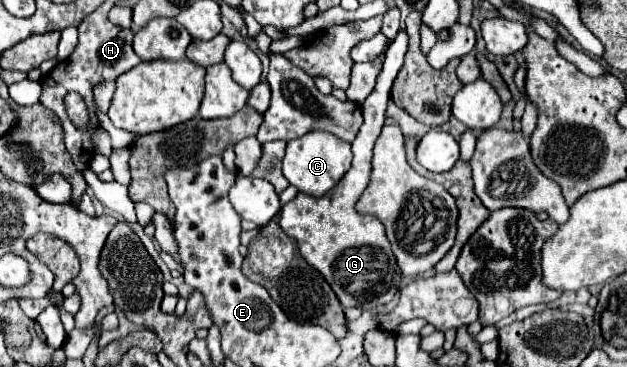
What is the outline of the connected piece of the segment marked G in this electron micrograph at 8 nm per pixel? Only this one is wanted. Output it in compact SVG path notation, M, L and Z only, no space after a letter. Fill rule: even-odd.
M399 30L397 38L387 50L385 64L373 94L361 104L365 120L357 138L351 142L353 164L349 172L335 184L333 190L329 190L329 198L327 194L315 198L299 192L289 204L283 206L283 214L279 218L283 232L297 240L299 252L305 258L305 262L323 274L323 278L329 282L329 286L333 288L343 306L377 308L389 304L399 292L401 270L391 252L389 240L385 238L385 228L373 216L361 216L355 210L355 202L359 200L371 178L371 150L383 128L391 82L395 80L399 68L403 66L405 50L407 50L407 32Z

